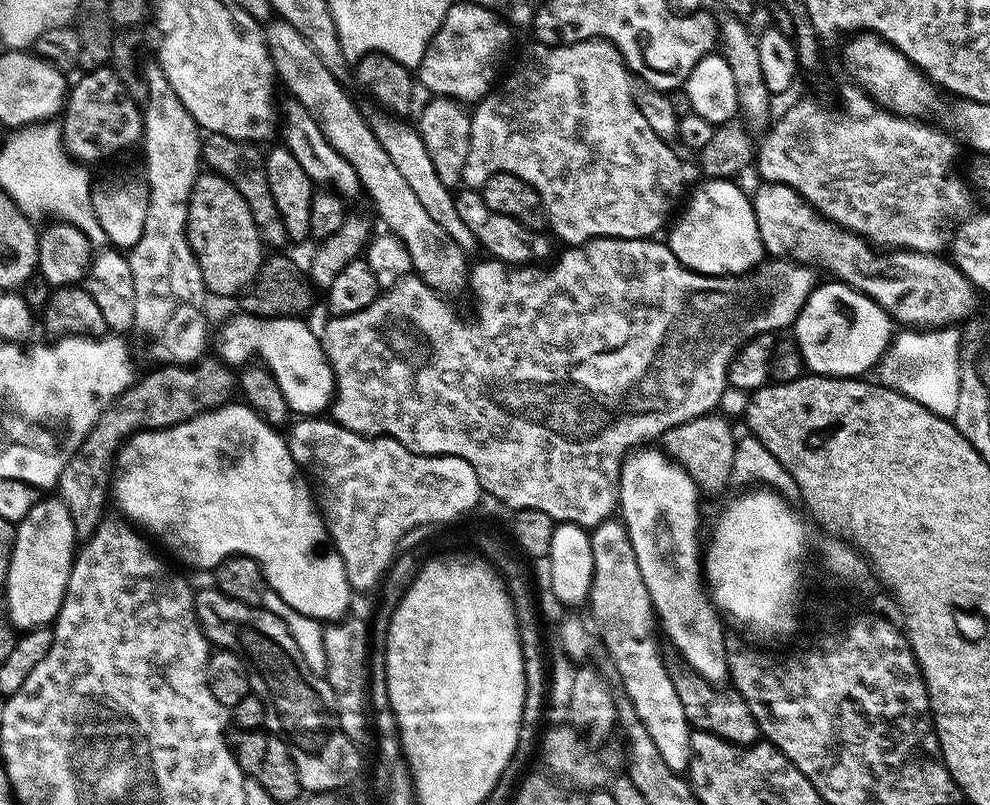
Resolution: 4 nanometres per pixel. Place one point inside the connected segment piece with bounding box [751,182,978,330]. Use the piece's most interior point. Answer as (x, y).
(916, 289)

